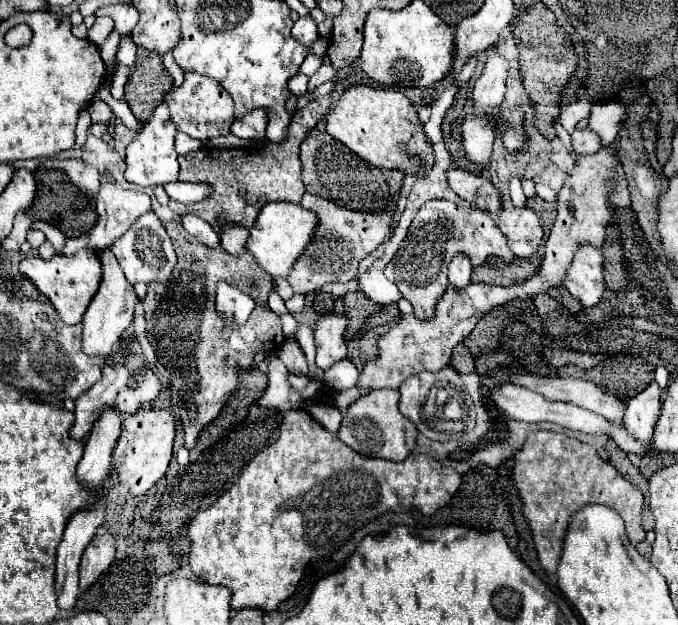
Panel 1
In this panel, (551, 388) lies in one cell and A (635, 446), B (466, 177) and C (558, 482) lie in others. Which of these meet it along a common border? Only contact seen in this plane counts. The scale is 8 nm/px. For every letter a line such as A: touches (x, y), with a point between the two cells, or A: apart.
A: touches (565, 401)
B: apart
C: apart

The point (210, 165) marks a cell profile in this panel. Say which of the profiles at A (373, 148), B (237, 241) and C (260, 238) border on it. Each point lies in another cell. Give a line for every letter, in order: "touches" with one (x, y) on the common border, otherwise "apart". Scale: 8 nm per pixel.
A: touches (329, 109)
B: touches (236, 223)
C: touches (272, 201)

